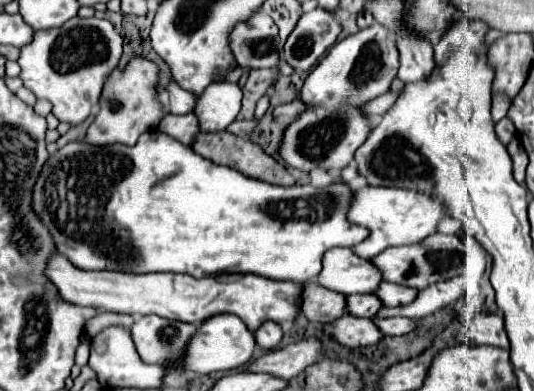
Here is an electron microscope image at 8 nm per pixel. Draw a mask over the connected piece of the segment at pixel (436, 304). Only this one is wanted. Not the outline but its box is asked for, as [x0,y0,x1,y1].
[375,278,465,318]

